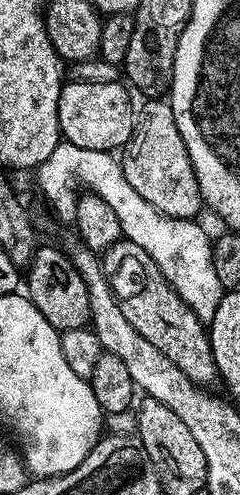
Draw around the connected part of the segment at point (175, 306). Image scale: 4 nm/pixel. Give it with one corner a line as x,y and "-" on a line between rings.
125,238
101,253
100,259
108,286
113,290
124,318
136,326
139,334
148,338
148,342
152,342
164,358
182,370
193,384
210,386
213,380
217,381
218,367
210,349
207,325
176,294
174,287
164,278
160,266
156,266
156,262
152,262
152,258
136,246
136,242

